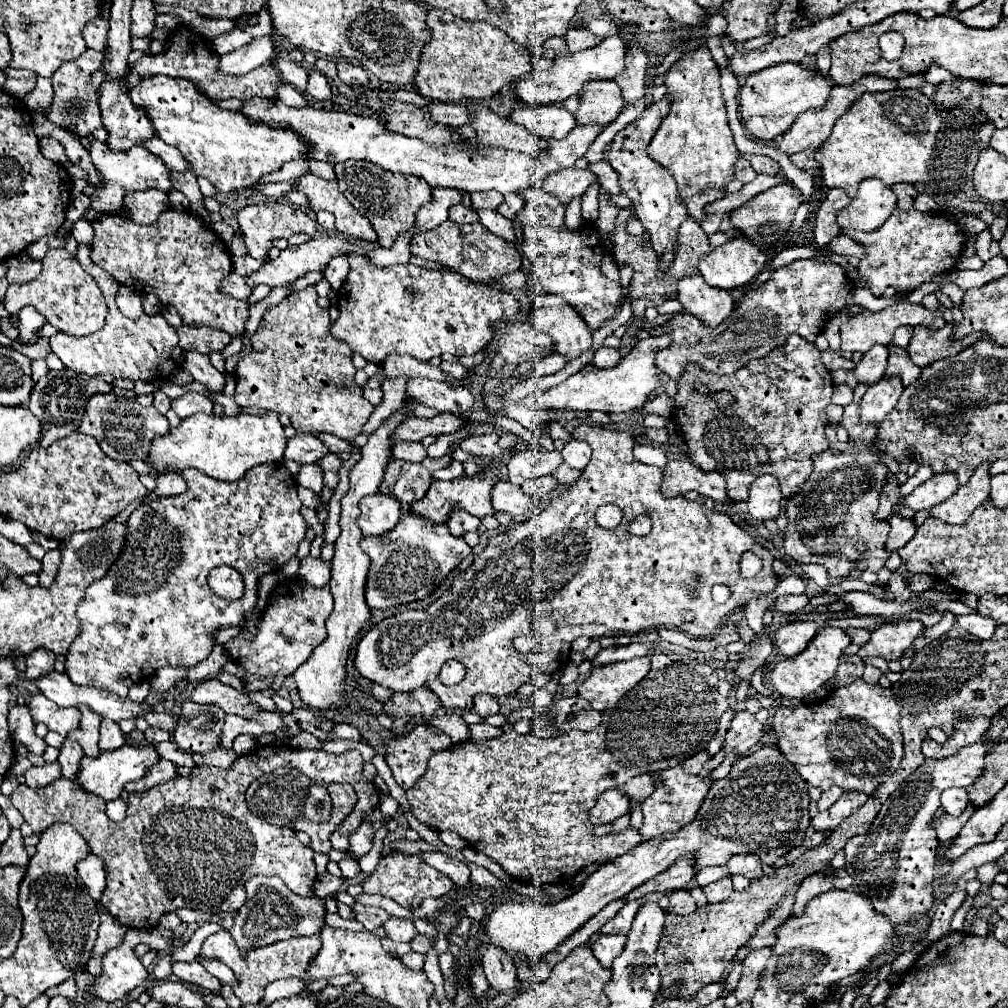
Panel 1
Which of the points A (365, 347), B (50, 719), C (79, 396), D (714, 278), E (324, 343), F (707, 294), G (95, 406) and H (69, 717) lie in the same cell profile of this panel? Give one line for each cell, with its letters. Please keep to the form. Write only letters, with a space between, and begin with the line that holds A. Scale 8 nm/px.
A
B H
C
D
E
F
G

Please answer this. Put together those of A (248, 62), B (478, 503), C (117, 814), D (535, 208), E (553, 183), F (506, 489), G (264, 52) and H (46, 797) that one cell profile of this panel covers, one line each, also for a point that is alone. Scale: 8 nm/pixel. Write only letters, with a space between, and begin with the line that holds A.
A G
B
C
D
E
F
H

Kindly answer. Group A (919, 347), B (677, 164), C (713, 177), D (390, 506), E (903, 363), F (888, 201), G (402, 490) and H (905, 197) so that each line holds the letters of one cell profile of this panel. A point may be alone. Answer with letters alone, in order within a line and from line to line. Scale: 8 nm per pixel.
A
B C
D
E
F
G
H

